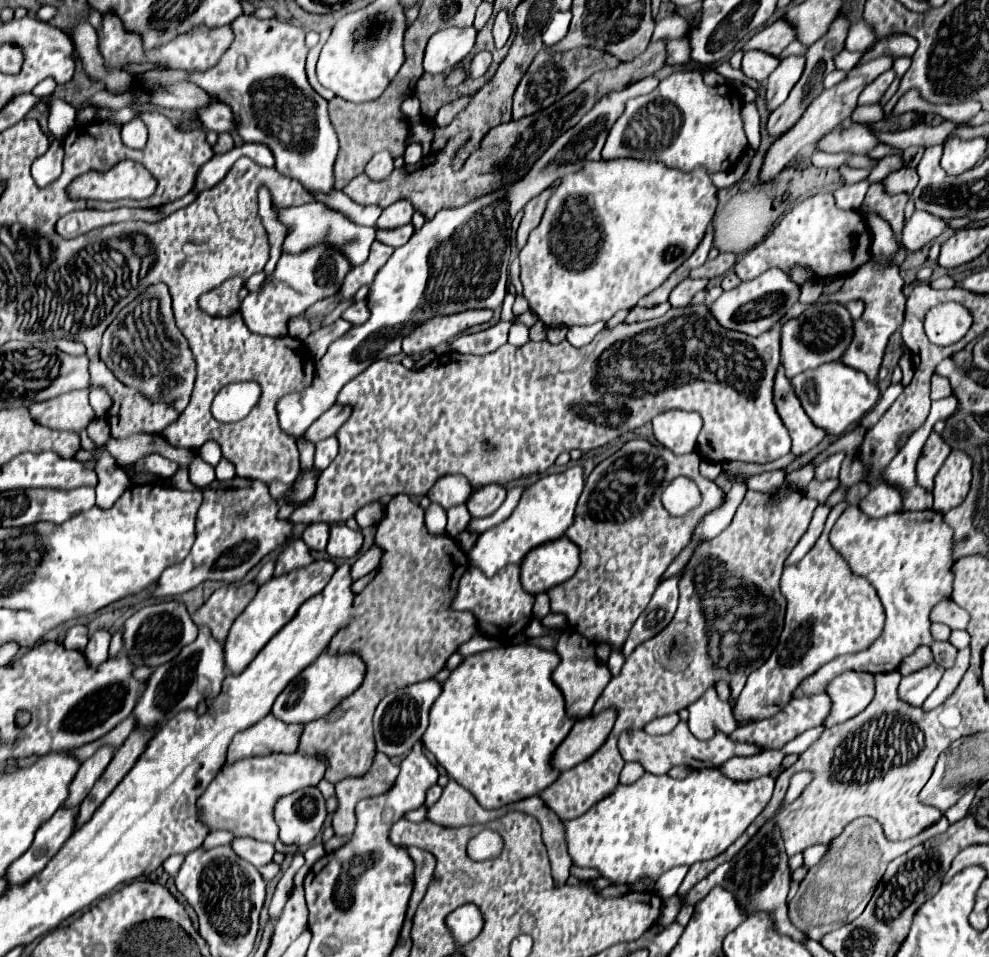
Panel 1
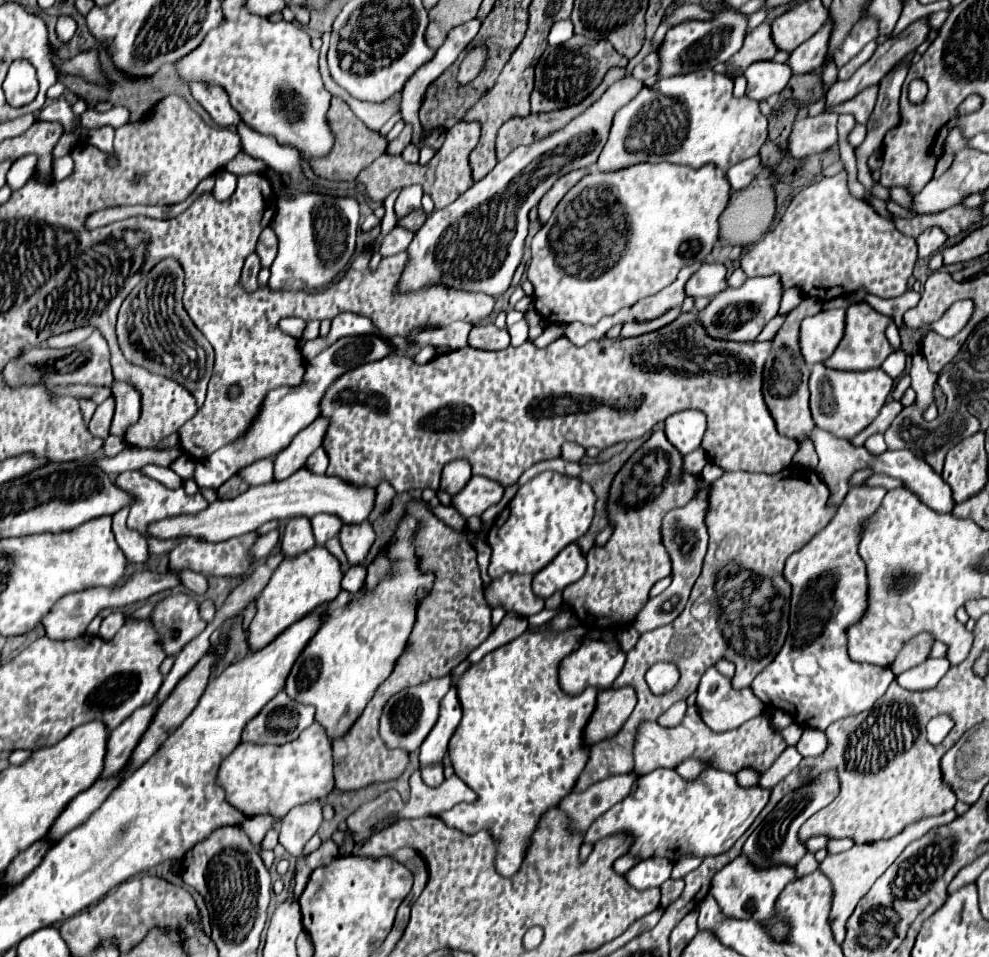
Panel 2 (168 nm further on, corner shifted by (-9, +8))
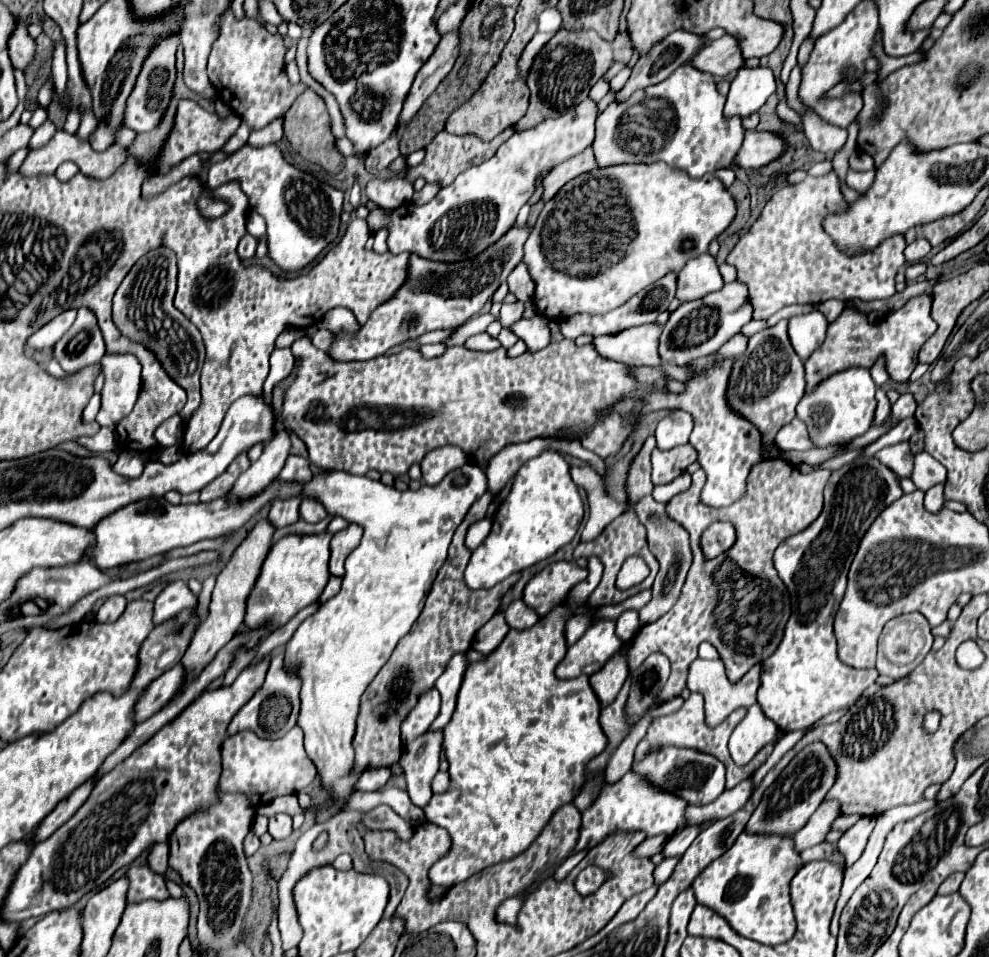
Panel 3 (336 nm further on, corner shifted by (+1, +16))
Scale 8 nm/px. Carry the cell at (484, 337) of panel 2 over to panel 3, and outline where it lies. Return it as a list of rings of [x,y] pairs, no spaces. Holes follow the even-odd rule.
[[[481,332],[481,334],[471,336],[471,338],[467,340],[467,348],[469,348],[469,350],[483,350],[483,352],[489,352],[489,350],[495,350],[495,348],[499,348],[499,346],[501,346],[499,340],[493,338],[493,336],[489,336],[487,332]]]

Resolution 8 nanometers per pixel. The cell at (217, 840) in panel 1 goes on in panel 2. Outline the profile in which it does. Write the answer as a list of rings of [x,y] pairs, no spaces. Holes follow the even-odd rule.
[[[259,814],[259,816],[251,816],[243,820],[243,830],[247,832],[249,840],[259,846],[267,834],[267,830],[275,828],[279,824],[279,818],[271,816],[271,814]]]

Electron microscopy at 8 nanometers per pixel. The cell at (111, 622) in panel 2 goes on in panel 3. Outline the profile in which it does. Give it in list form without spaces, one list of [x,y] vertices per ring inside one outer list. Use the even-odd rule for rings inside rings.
[[[109,596],[109,598],[103,602],[103,606],[99,608],[95,620],[97,620],[97,622],[115,622],[115,620],[123,614],[125,604],[127,604],[127,602],[125,602],[123,596]]]

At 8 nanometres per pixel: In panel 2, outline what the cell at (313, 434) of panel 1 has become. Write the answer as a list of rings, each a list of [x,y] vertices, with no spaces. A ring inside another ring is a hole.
[[[317,418],[317,420],[313,420],[313,424],[303,428],[291,440],[291,444],[285,450],[281,450],[273,458],[273,462],[275,462],[275,480],[285,480],[293,472],[297,472],[305,464],[309,454],[315,452],[321,446],[321,436],[325,436],[325,420]]]

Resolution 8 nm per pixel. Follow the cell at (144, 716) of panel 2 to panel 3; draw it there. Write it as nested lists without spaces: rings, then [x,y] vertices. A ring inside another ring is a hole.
[[[175,664],[171,670],[163,672],[163,676],[155,678],[145,690],[143,696],[139,696],[135,708],[133,708],[133,720],[135,726],[151,718],[155,712],[159,712],[177,692],[179,684],[183,680],[183,666]]]

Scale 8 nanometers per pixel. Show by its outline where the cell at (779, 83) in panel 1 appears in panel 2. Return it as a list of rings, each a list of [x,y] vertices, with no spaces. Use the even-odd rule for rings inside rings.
[[[829,18],[825,22],[825,26],[813,38],[809,38],[805,44],[801,44],[797,50],[791,52],[787,64],[791,66],[793,76],[809,74],[813,70],[819,70],[819,66],[823,64],[823,60],[827,56],[827,50],[829,50],[831,30],[833,30],[833,20]]]

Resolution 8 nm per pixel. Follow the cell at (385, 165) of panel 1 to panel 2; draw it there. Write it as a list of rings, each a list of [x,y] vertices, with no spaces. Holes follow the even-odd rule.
[[[405,124],[405,128],[403,128],[403,132],[389,144],[389,148],[387,148],[387,154],[391,154],[391,156],[397,156],[397,154],[401,154],[403,152],[403,148],[411,142],[411,134],[413,134],[413,128],[411,128],[411,124]]]

